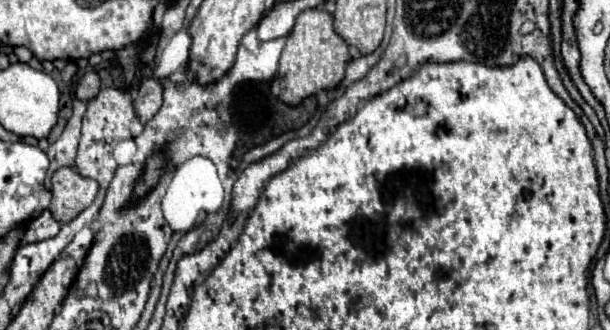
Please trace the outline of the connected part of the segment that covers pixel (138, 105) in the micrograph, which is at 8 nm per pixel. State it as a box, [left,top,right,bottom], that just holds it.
[134,78,162,124]

